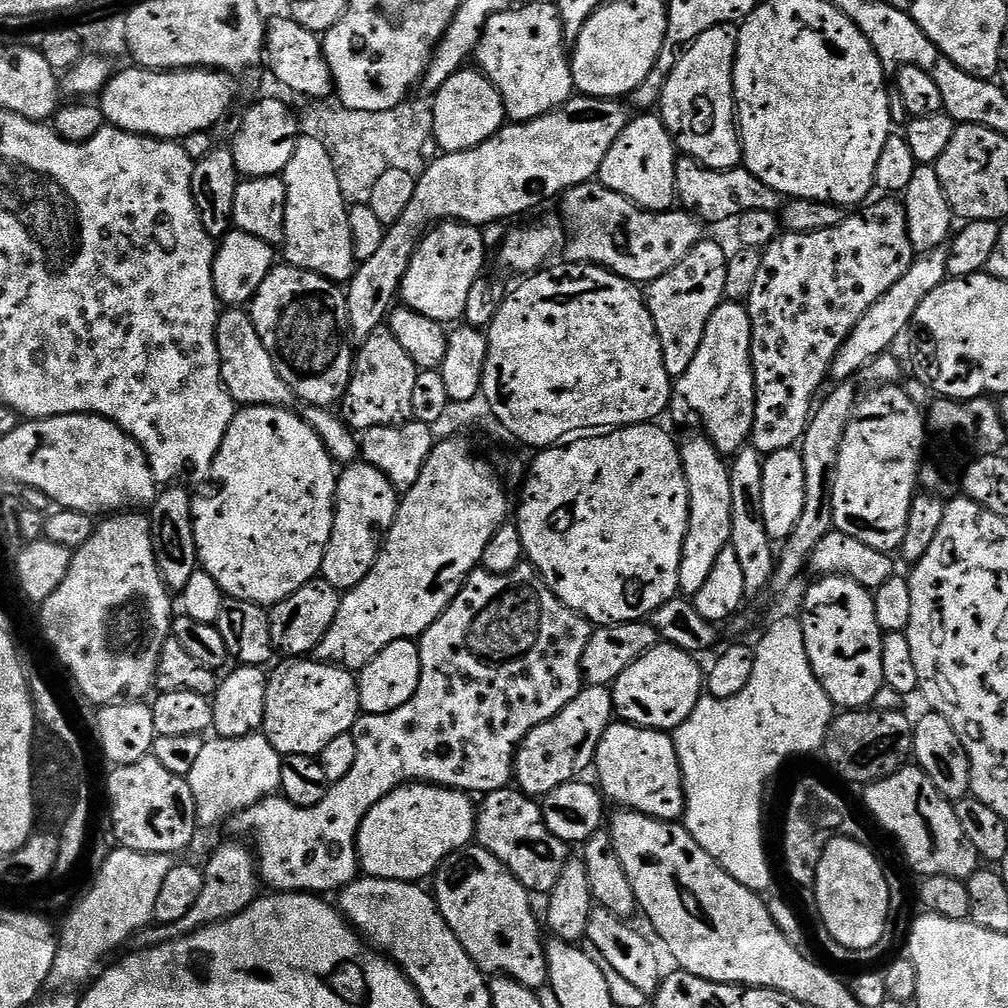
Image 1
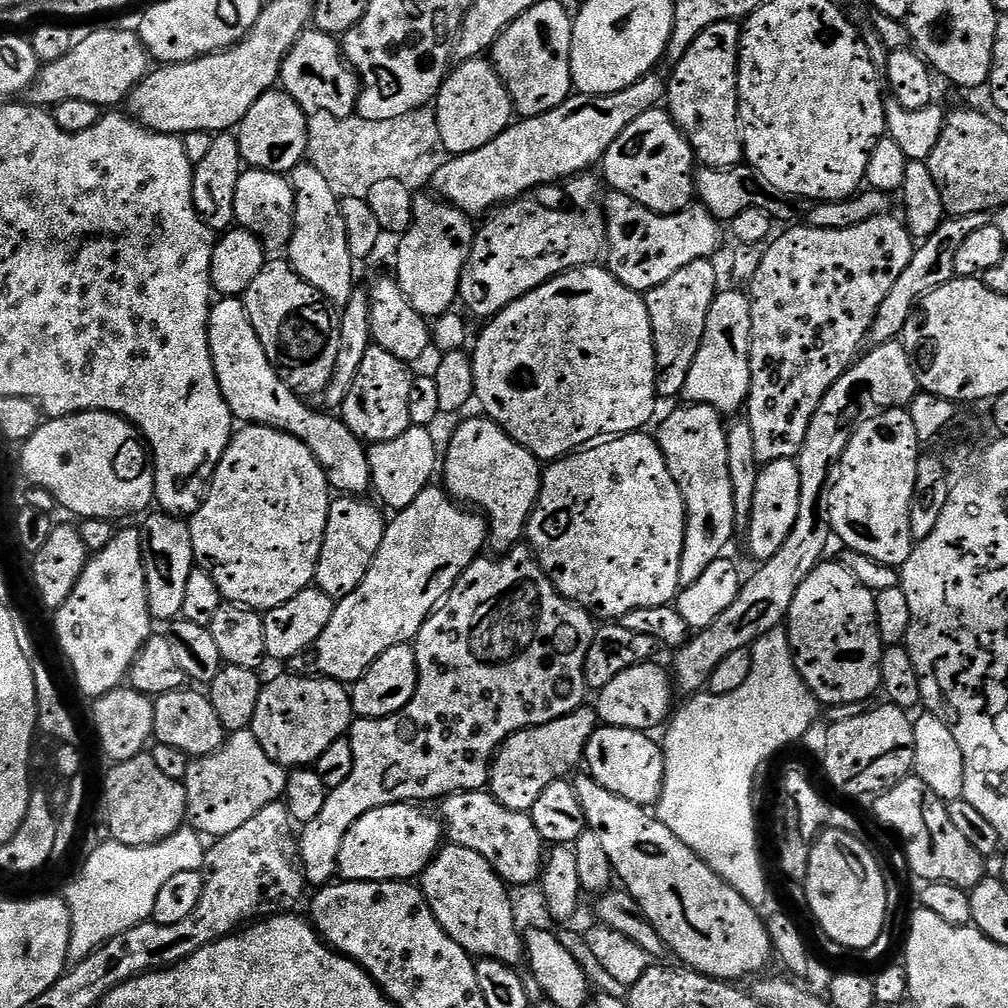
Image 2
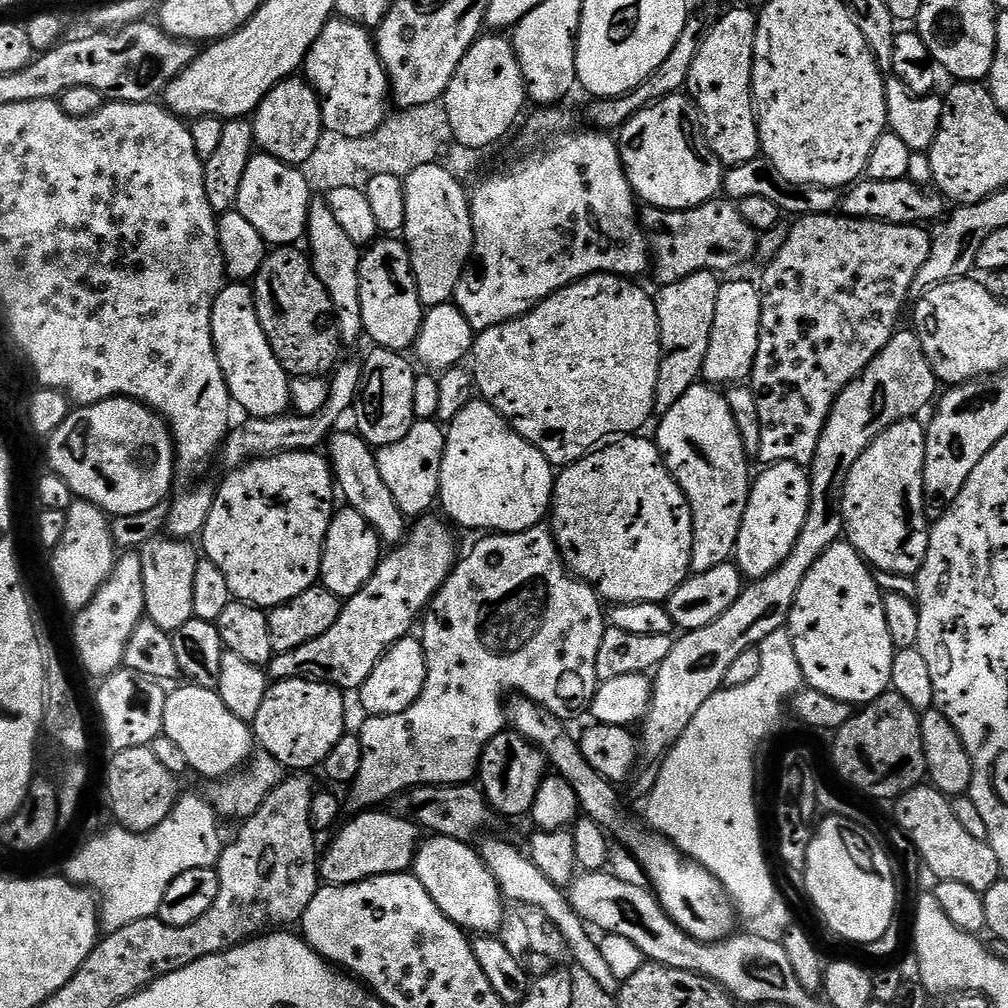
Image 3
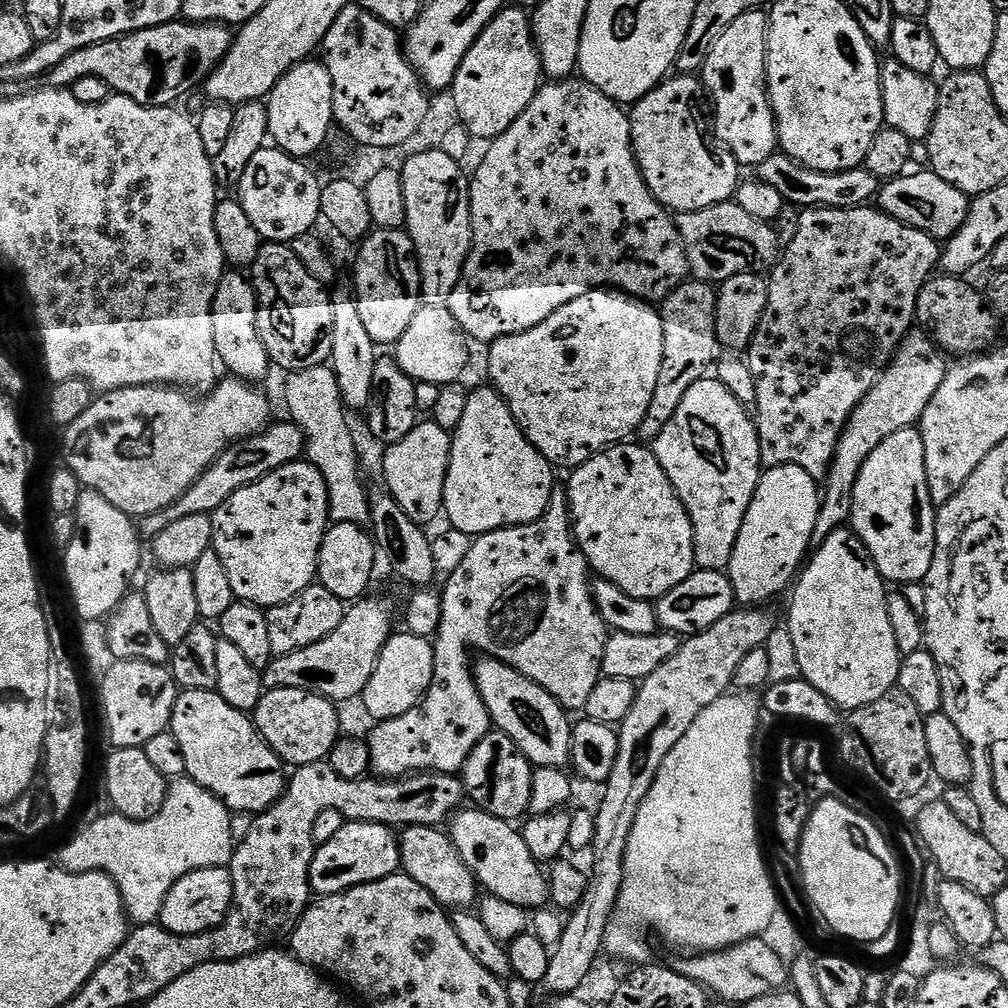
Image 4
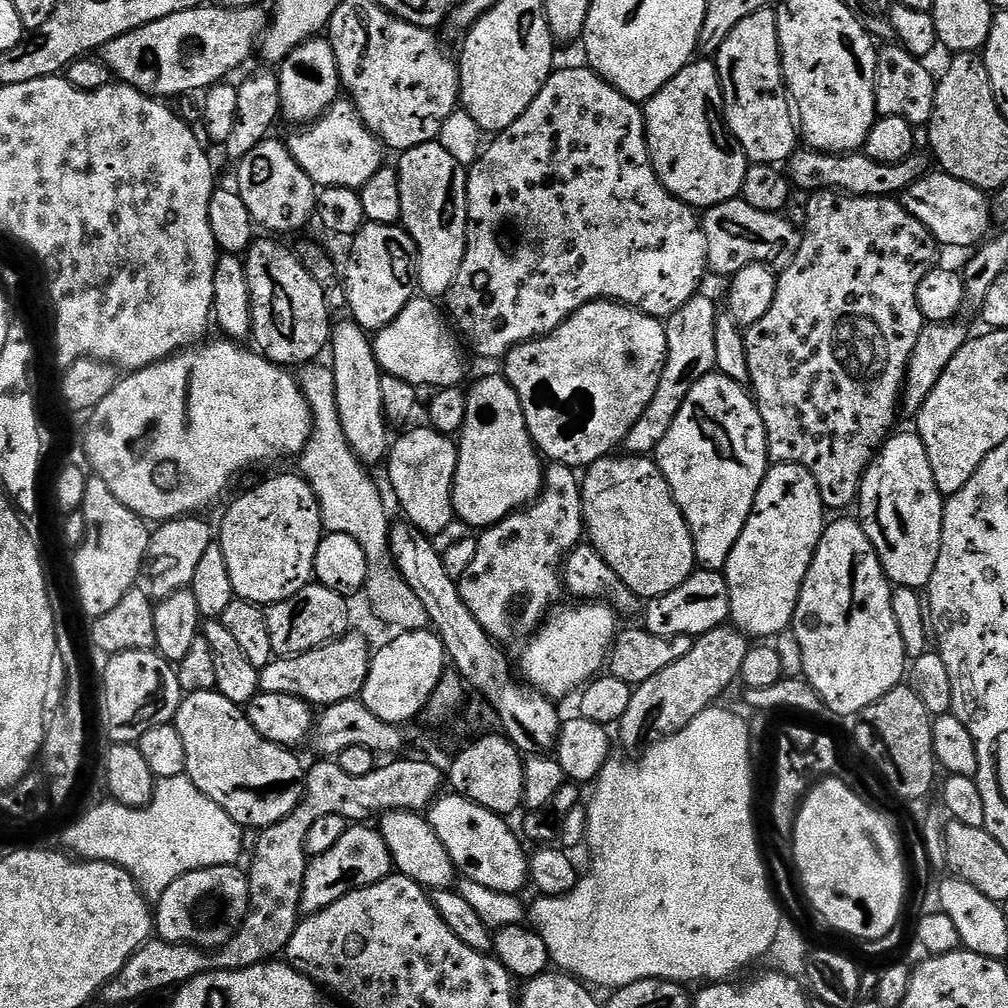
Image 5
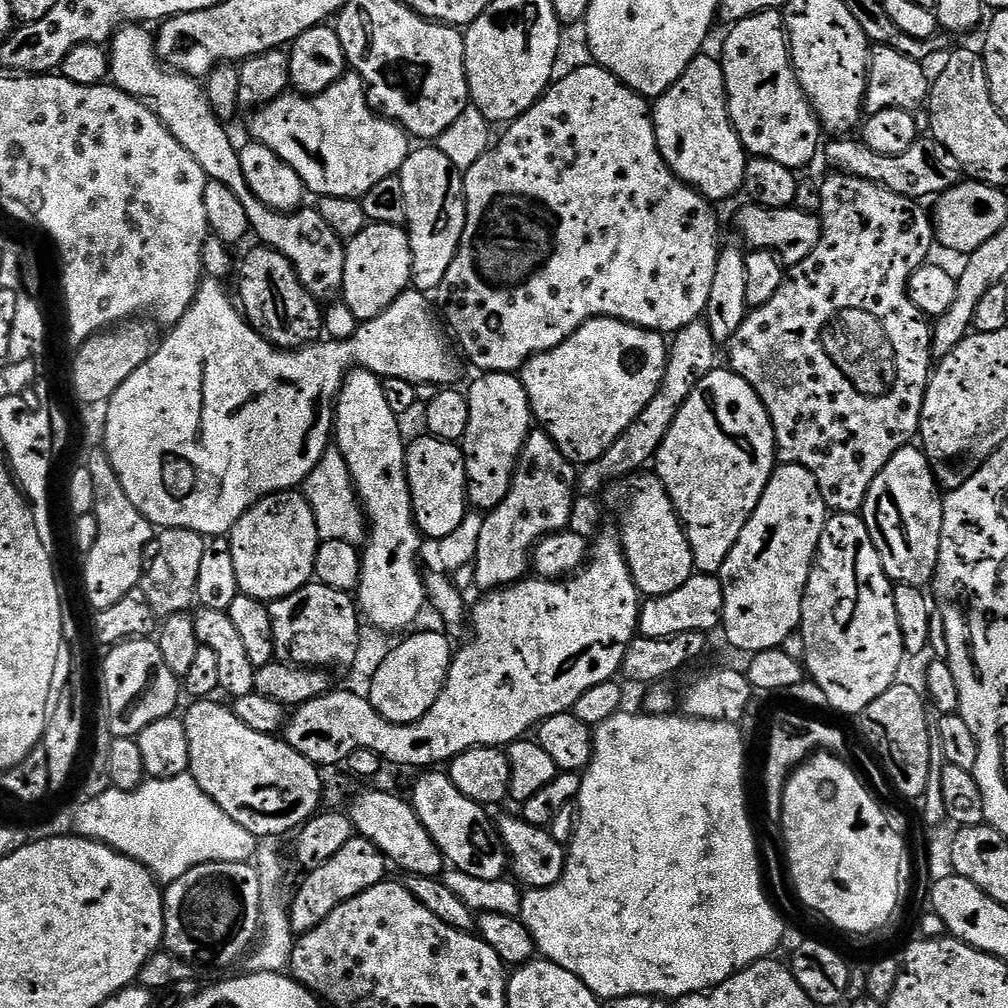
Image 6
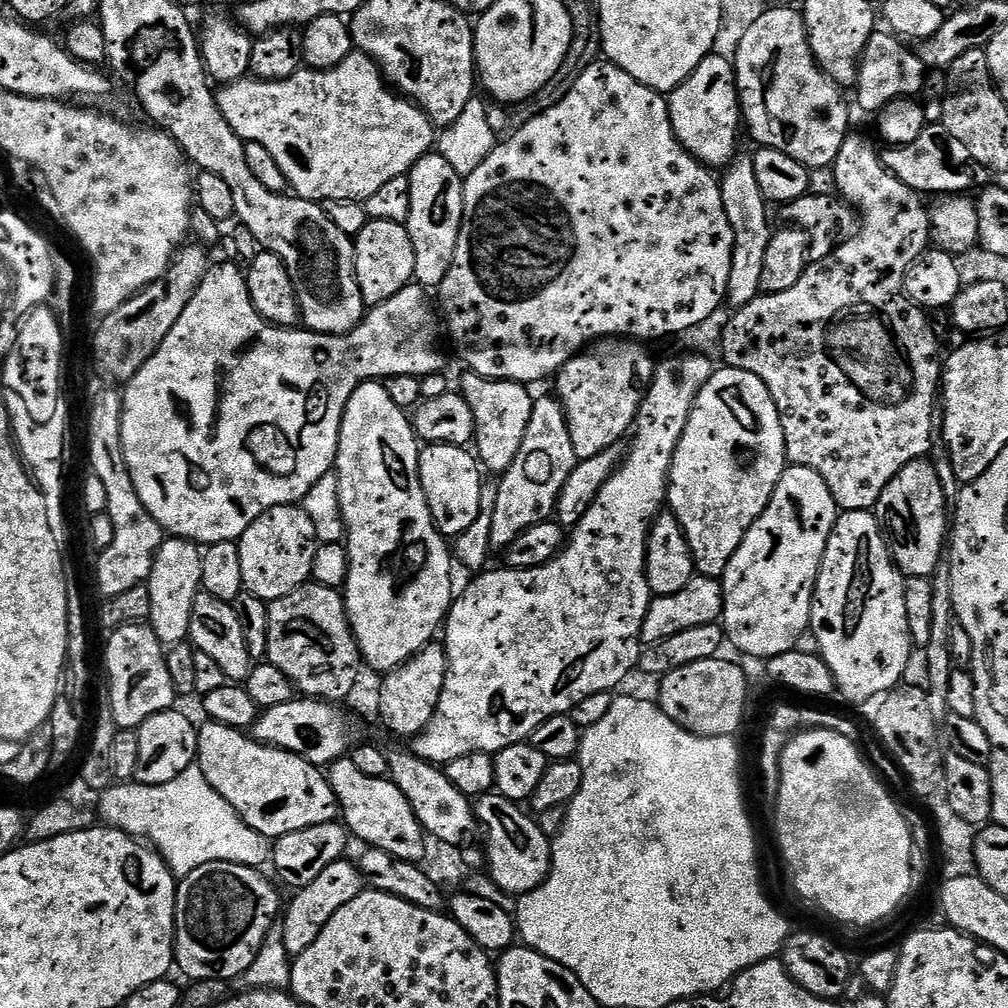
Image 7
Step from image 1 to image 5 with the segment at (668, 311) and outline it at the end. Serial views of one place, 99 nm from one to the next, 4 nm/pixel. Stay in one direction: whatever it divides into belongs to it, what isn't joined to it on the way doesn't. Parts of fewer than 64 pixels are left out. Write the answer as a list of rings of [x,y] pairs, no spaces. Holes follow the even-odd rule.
[[[697,294],[679,308],[672,316],[667,317],[668,357],[658,382],[658,390],[654,390],[654,398],[646,410],[642,410],[642,418],[634,422],[634,426],[626,434],[623,447],[634,456],[648,456],[655,453],[656,448],[666,438],[666,430],[674,426],[674,418],[678,418],[678,410],[682,410],[682,402],[686,402],[686,394],[702,377],[709,375],[716,367],[714,358],[714,330],[718,309],[710,297]]]

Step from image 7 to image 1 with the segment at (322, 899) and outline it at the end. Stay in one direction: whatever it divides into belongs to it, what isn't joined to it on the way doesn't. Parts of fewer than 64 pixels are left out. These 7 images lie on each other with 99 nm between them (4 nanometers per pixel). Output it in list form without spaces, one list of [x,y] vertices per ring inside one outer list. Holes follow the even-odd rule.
[[[423,782],[401,784],[399,788],[395,788],[390,794],[386,794],[386,798],[382,798],[368,811],[366,818],[360,824],[360,833],[356,836],[356,854],[363,875],[377,876],[383,880],[407,880],[409,882],[423,881],[423,876],[431,877],[447,856],[451,856],[453,852],[459,852],[460,849],[469,847],[473,843],[476,835],[476,813],[478,808],[475,803],[472,805],[472,800],[473,797],[467,792],[457,792],[455,788],[442,788],[439,784],[425,784]]]

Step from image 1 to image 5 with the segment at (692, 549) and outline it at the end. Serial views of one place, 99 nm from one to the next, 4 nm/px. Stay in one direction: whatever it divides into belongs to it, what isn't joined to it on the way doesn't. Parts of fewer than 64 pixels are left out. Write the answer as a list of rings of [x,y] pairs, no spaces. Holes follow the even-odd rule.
[[[719,374],[702,377],[690,394],[686,394],[686,402],[682,402],[682,410],[678,410],[674,426],[666,430],[666,438],[662,438],[656,448],[654,459],[670,486],[674,502],[688,523],[697,565],[706,572],[723,572],[730,550],[734,550],[734,542],[738,542],[750,518],[754,498],[770,467],[766,426],[753,393],[745,385]]]

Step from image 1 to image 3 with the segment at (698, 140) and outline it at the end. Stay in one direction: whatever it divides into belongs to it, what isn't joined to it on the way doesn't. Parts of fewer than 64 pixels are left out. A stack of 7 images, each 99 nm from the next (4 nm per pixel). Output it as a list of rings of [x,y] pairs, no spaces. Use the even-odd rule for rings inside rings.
[[[732,8],[725,16],[721,15],[701,42],[688,75],[687,95],[700,109],[708,145],[725,166],[745,164],[761,155],[760,125],[756,123],[756,105],[752,102],[752,59],[757,19],[757,13],[748,8]]]

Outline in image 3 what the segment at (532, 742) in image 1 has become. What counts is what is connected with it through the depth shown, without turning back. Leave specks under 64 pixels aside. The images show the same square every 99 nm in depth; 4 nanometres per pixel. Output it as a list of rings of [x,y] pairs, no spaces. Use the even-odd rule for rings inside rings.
[[[515,730],[500,732],[487,744],[480,755],[478,784],[482,789],[488,807],[493,813],[504,816],[527,817],[534,806],[534,798],[538,794],[540,784],[546,775],[546,757],[538,748],[533,748],[529,740],[525,740]]]

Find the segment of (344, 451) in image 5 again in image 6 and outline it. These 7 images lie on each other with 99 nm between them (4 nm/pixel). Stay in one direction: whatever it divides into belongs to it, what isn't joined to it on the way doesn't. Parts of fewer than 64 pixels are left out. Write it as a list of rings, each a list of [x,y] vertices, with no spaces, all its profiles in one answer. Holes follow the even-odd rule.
[[[329,447],[322,454],[318,466],[310,470],[310,474],[302,485],[302,494],[314,510],[314,522],[318,526],[321,541],[350,542],[359,545],[366,536],[366,517],[364,509],[356,495],[356,487],[352,485],[352,475],[342,458],[339,448]]]

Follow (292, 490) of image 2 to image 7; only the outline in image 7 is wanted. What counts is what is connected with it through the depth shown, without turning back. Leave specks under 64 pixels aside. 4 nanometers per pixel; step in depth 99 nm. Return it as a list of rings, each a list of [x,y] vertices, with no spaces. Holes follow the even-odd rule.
[[[300,504],[274,506],[266,510],[266,514],[250,522],[238,543],[242,554],[244,591],[251,596],[271,602],[309,583],[318,541],[314,534],[314,522],[310,522],[310,514],[306,514]]]

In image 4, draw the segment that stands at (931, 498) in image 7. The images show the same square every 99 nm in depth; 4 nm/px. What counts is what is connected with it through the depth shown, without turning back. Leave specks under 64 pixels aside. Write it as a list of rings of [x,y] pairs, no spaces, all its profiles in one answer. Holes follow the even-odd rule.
[[[919,427],[890,434],[890,438],[886,438],[886,442],[882,442],[882,446],[878,446],[878,450],[870,454],[870,458],[866,458],[858,474],[858,482],[854,482],[854,502],[850,521],[852,531],[864,543],[881,576],[889,585],[919,585],[926,578],[930,562],[934,562],[937,511],[937,505],[932,503],[926,482],[926,450]]]

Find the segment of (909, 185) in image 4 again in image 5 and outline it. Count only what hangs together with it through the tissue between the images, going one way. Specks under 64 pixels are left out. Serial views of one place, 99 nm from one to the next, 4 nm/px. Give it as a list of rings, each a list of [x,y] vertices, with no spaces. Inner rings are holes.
[[[925,174],[916,183],[901,192],[898,201],[930,234],[936,239],[937,245],[948,248],[968,248],[972,250],[985,239],[984,215],[989,215],[990,200],[985,189],[976,188],[973,184],[962,182],[953,176],[943,174]]]

